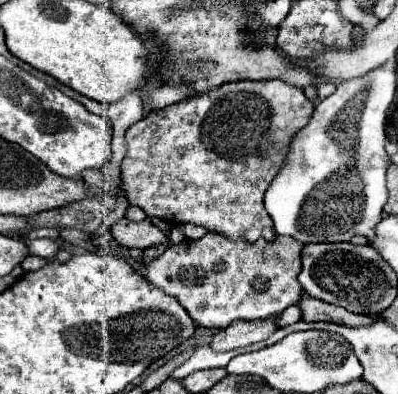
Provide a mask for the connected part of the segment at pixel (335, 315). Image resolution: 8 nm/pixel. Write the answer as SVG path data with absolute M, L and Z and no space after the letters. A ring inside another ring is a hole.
M306 293L298 301L298 307L302 309L304 321L332 321L332 323L342 323L346 327L362 327L362 325L372 325L376 321L376 317L350 313L342 307L334 307L330 303L322 303L318 299L312 299Z

